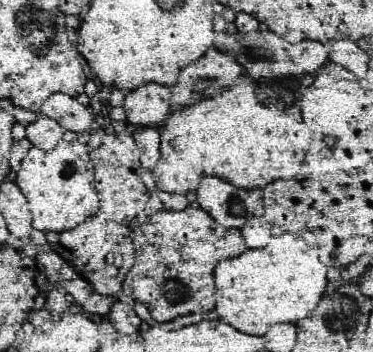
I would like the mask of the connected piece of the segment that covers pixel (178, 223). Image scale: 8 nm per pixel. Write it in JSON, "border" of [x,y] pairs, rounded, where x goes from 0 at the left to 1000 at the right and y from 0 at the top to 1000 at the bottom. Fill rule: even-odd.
{"border":[[[501,585],[485,602],[442,597],[410,608],[367,642],[357,688],[378,705],[362,716],[362,756],[335,784],[330,818],[346,824],[362,858],[389,864],[426,920],[501,886],[566,886],[576,875],[571,767],[582,744],[662,710],[641,653],[587,642],[528,585]]]}

